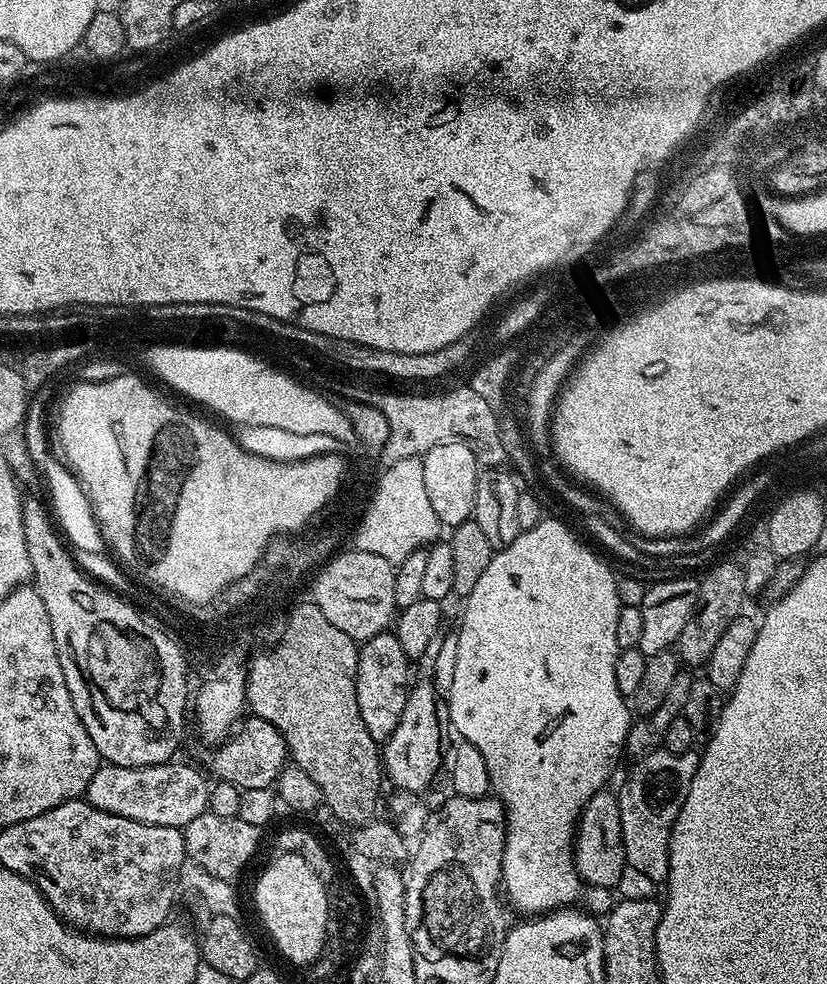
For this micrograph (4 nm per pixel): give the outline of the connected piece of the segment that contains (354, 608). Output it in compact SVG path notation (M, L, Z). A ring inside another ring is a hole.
M345 554L336 560L321 576L317 596L324 612L332 621L344 628L345 632L350 632L353 636L364 636L367 640L385 631L398 612L388 565L384 560L376 559L376 556Z

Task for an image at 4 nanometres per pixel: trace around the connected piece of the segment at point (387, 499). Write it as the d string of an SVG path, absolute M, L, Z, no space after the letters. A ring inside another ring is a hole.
M414 460L397 465L389 464L381 475L384 480L380 484L380 496L376 496L368 520L364 521L364 527L360 529L360 544L392 560L400 560L404 553L412 551L413 545L429 545L433 533L440 536L442 525L434 514L434 506L430 506L430 500L424 494L420 464Z

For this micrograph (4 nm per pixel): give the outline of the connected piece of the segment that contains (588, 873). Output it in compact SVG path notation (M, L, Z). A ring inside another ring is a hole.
M608 790L597 792L580 813L574 837L574 863L581 880L593 888L615 889L615 884L623 878L624 872L626 873L620 802L613 793L611 796Z

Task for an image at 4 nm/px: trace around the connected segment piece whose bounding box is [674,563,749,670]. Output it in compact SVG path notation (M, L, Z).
M739 563L716 564L705 574L704 581L699 581L696 590L694 610L690 618L686 618L686 626L682 626L682 634L674 645L681 665L692 670L696 670L699 664L700 667L707 665L714 645L718 643L718 638L722 638L726 626L730 626L730 622L734 622L734 618L745 611L744 596L748 595L744 570Z

